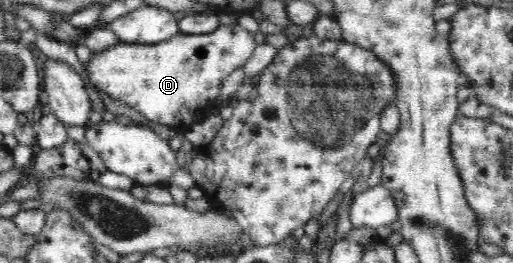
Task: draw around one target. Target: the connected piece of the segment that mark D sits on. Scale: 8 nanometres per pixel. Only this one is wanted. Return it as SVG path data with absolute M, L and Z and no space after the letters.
M239 23L219 24L210 33L177 33L174 37L155 44L125 43L117 41L114 46L95 52L89 64L85 64L87 80L97 91L103 91L117 101L141 112L149 122L169 124L169 116L179 116L181 110L199 112L205 110L209 102L220 99L223 80L239 67L245 66L251 58L256 42L254 35Z

